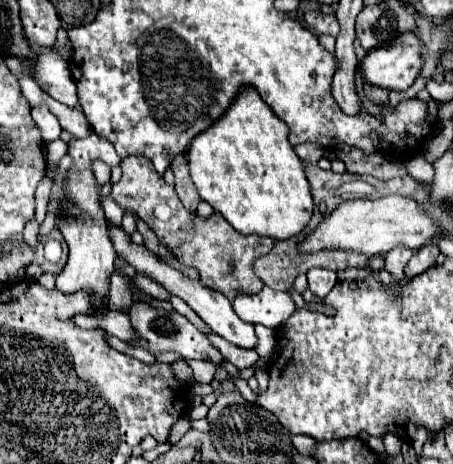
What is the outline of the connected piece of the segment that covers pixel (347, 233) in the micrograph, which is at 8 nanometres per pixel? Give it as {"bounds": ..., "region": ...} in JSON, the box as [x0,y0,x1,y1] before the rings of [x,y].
{"bounds":[297,196,437,256],"region":[[[387,196],[377,200],[345,200],[329,216],[325,216],[311,234],[297,242],[297,252],[315,254],[323,250],[343,250],[375,256],[387,254],[399,244],[417,250],[425,246],[433,234],[437,234],[433,220],[409,198]]]}

